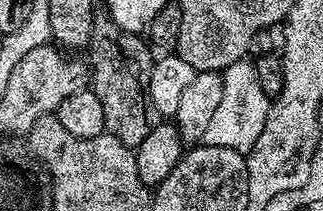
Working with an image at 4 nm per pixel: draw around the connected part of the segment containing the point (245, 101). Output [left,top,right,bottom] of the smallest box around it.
[203,60,271,155]

